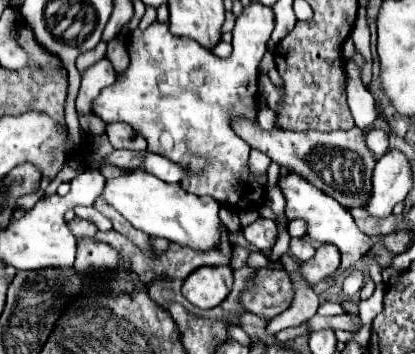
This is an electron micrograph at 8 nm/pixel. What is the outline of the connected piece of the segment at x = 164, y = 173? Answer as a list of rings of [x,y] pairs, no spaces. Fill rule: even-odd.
[[[145,152],[145,156],[143,156],[143,168],[147,172],[151,172],[151,174],[157,174],[161,180],[167,180],[167,182],[179,182],[179,180],[183,180],[185,176],[191,174],[181,164],[175,164],[169,158],[153,154],[153,152]]]

